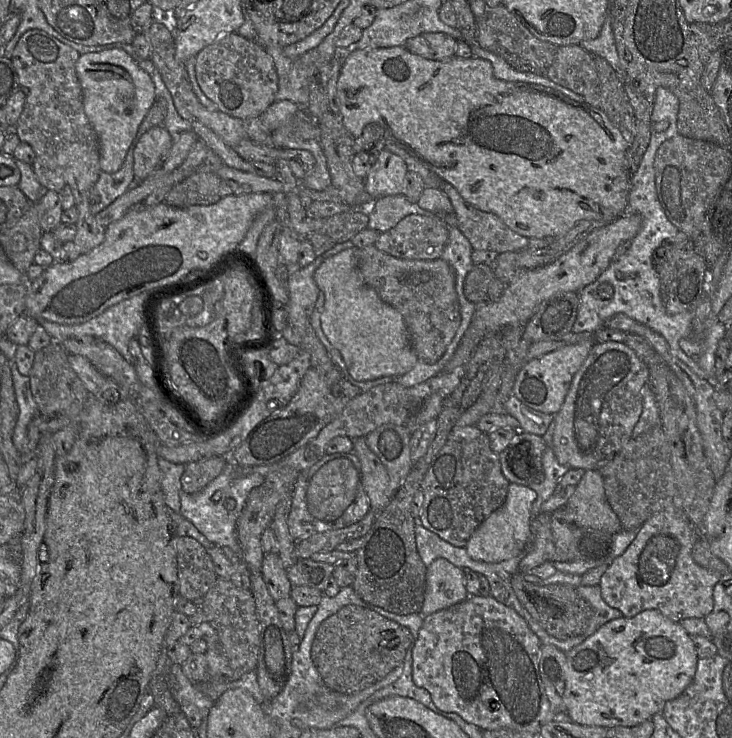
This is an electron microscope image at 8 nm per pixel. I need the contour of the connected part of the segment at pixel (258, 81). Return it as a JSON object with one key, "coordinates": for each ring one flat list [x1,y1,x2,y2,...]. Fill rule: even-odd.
{"coordinates":[[237,32,221,37,206,46,196,56,196,79,203,93,213,101,219,111,242,120,260,117,275,102,279,88,278,76,271,56,256,41,250,41]]}

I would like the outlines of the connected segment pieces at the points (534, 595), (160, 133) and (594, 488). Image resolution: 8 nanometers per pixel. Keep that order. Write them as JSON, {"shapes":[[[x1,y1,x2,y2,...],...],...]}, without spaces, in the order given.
{"shapes":[[[520,572,512,576,511,584,521,605,549,635,567,640,586,630,593,611,590,604,577,593,577,587,567,584,532,584,524,580,524,575]],[[164,126,152,127,141,136,133,154,135,184,150,176,171,146,171,135]],[[586,470,576,485,574,493,564,508,564,520,579,527,590,528,601,532,616,534,622,530,621,522,607,501,603,477,598,470]]]}

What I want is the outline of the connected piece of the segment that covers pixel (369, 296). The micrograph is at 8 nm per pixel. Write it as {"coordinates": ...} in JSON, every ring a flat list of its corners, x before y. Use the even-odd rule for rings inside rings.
{"coordinates":[[349,248,326,259,314,273,314,280,325,296,320,317,322,330,340,352,355,380,404,375,418,361,407,326,399,311,381,300,377,292,364,282,357,265,359,249]]}

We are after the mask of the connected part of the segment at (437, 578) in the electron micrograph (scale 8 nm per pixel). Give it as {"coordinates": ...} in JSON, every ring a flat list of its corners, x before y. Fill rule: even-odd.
{"coordinates":[[437,558,427,567,424,602,420,614,426,617,468,597,464,571,444,558]]}

